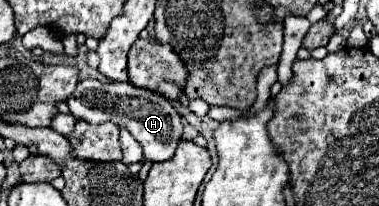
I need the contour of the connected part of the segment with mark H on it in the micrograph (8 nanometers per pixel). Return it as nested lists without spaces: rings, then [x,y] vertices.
[[[83,79],[77,83],[75,91],[67,97],[69,111],[75,119],[85,119],[87,123],[123,123],[129,133],[141,143],[143,159],[151,163],[161,163],[175,155],[175,147],[183,135],[183,121],[179,111],[163,97],[147,89],[139,89],[131,83],[101,83],[97,79]]]

